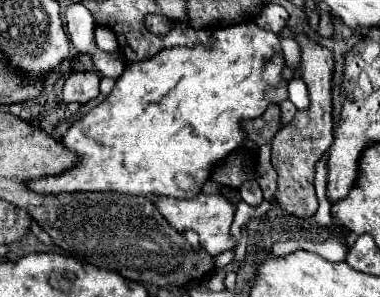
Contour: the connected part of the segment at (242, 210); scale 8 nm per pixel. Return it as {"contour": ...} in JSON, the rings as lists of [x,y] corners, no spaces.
{"contour":[[[241,200],[236,207],[235,219],[233,221],[233,237],[239,241],[241,226],[248,223],[252,218],[261,217],[271,207],[267,200],[263,200],[259,207],[251,207]]]}

